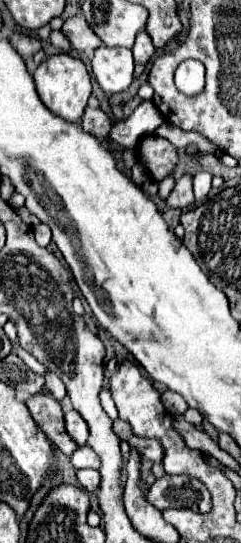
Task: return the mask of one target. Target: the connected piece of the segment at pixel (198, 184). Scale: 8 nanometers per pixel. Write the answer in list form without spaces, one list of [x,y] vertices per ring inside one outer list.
[[[200,171],[193,177],[193,193],[196,200],[202,200],[210,191],[210,183],[212,183],[212,175],[206,171]]]

